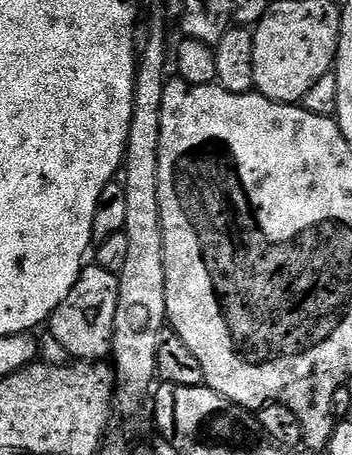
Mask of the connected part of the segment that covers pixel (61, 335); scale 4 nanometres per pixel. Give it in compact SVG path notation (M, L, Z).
M96 265L86 266L79 281L63 297L49 319L47 331L63 345L73 361L105 361L113 349L113 330L115 329L115 309L119 309L120 278L114 272Z

